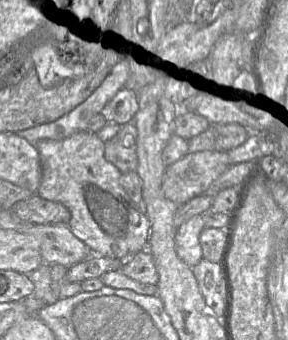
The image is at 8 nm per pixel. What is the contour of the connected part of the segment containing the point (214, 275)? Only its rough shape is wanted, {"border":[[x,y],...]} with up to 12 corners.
{"border":[[202,258],[192,272],[205,304],[220,320],[225,289],[218,263]]}

